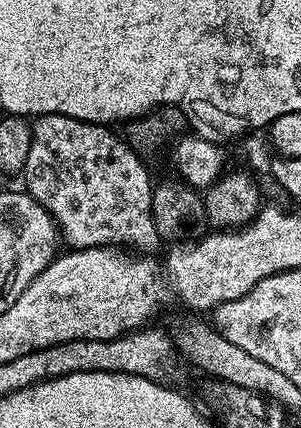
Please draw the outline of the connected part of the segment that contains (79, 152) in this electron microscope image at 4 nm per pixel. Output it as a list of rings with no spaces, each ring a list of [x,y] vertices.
[[[38,116],[31,127],[31,151],[25,163],[23,188],[39,206],[49,211],[60,239],[64,243],[66,240],[73,250],[124,246],[141,254],[152,253],[152,248],[159,243],[151,214],[155,184],[149,181],[149,172],[141,165],[138,153],[104,124],[89,124],[70,116]]]

